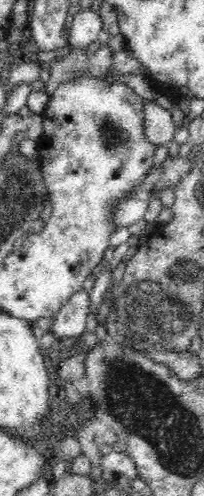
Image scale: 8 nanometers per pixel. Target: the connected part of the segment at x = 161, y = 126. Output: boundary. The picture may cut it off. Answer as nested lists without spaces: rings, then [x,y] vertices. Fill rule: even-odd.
[[[145,100],[143,113],[144,133],[146,133],[148,141],[156,147],[170,143],[175,133],[175,123],[170,111],[157,104],[156,101]]]

